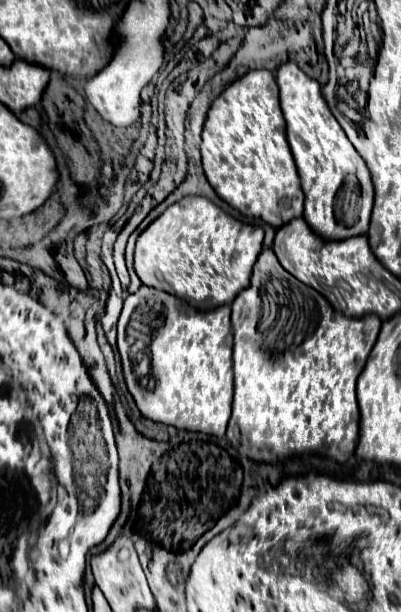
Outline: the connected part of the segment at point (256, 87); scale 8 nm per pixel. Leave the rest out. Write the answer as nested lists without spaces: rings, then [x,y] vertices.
[[[247,72],[213,102],[203,128],[201,162],[217,196],[243,216],[261,218],[273,228],[303,216],[301,180],[285,134],[279,88],[271,72]]]

